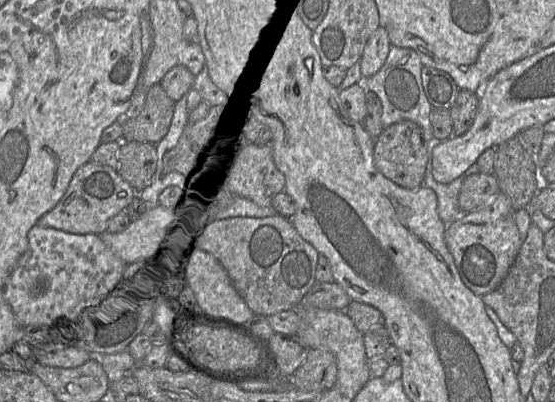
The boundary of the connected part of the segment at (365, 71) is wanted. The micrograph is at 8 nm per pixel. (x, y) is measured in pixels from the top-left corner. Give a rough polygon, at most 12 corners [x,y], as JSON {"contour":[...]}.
{"contour":[[379,27],[359,60],[363,79],[380,70],[391,43]]}

